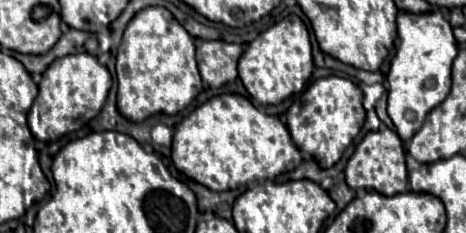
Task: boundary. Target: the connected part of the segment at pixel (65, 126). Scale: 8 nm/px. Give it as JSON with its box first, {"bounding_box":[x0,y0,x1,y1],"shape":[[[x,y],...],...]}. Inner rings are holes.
{"bounding_box":[29,53,111,141],"shape":[[[89,53],[67,55],[53,61],[39,83],[39,95],[29,111],[29,129],[39,141],[57,141],[67,133],[73,133],[99,115],[111,87],[111,75]]]}

